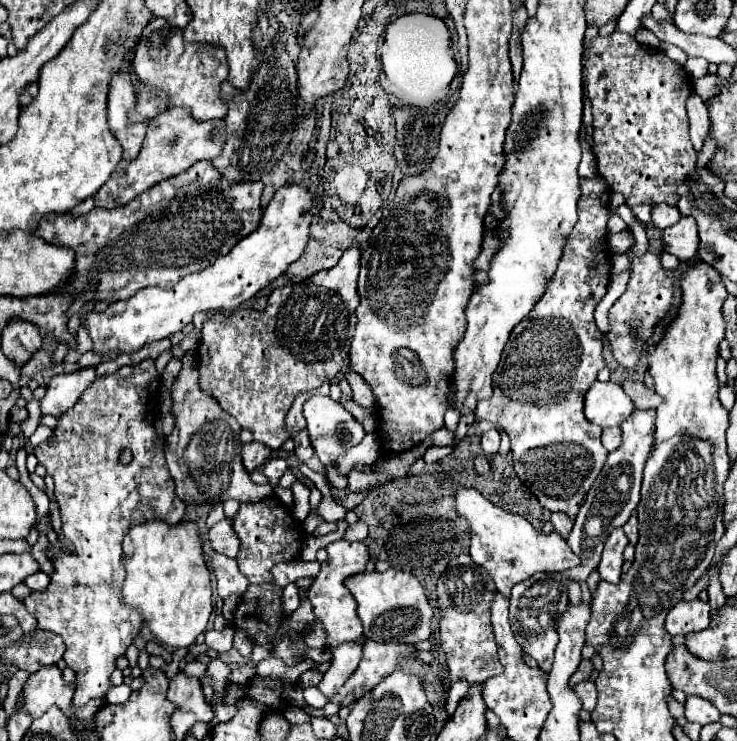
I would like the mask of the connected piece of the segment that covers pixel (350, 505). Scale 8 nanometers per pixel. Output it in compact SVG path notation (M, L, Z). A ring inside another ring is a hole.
M331 487L331 495L333 495L333 499L335 499L339 505L343 505L347 511L353 511L353 509L363 501L363 497L365 497L365 493L353 493L353 491L349 491L347 487L345 487L345 489L335 489L335 487Z

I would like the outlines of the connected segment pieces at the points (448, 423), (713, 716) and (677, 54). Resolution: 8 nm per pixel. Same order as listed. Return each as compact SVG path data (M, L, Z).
M449 401L449 409L447 409L447 413L445 413L445 427L453 433L455 429L457 429L457 425L459 425L459 411L457 409L453 409L453 403Z
M687 697L687 703L685 703L685 719L687 721L697 721L701 725L705 723L713 723L713 721L719 721L721 713L705 699L701 697Z
M661 45L661 51L669 57L669 59L673 59L673 61L677 61L679 65L683 65L685 61L687 61L687 55L679 49L679 47L673 47L673 45Z

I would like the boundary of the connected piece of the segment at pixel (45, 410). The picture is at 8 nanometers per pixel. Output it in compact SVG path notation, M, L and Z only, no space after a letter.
M95 367L55 375L47 387L47 395L41 401L41 413L53 417L63 415L77 403L77 399L93 381L95 381Z

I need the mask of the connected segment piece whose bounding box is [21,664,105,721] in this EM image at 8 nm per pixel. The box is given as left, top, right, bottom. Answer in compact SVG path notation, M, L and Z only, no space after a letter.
M57 665L41 667L41 671L27 677L21 691L21 707L27 715L39 719L49 707L57 705L69 719L87 721L105 703L103 699L93 699L83 707L75 707L73 693L75 693L75 685L63 681L61 669Z

